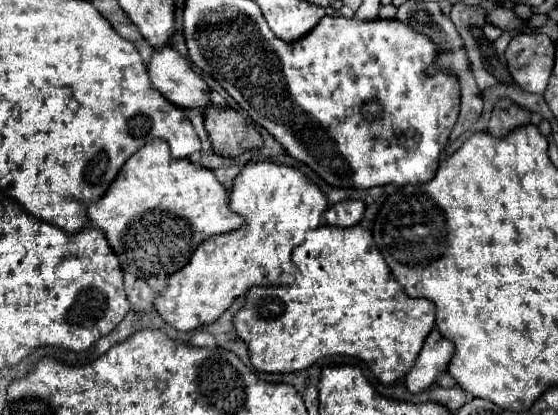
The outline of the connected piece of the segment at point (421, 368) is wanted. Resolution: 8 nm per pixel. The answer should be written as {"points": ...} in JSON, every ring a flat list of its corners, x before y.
{"points":[[434,329,426,337,426,343,424,343,414,367,406,375,408,391,424,393,430,387,434,387,438,377,446,371,452,355,454,355,454,343,446,337,442,337,438,329]]}

